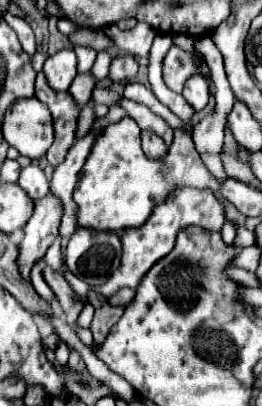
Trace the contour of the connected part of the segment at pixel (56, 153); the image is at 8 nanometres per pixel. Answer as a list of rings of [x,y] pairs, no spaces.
[[[38,73],[36,77],[36,95],[38,101],[42,101],[50,113],[52,113],[52,121],[54,121],[54,143],[46,153],[46,159],[50,165],[60,165],[70,149],[70,145],[74,145],[74,131],[76,131],[76,119],[80,109],[76,107],[76,103],[72,101],[72,97],[64,91],[64,93],[56,93],[48,87],[44,73]]]

